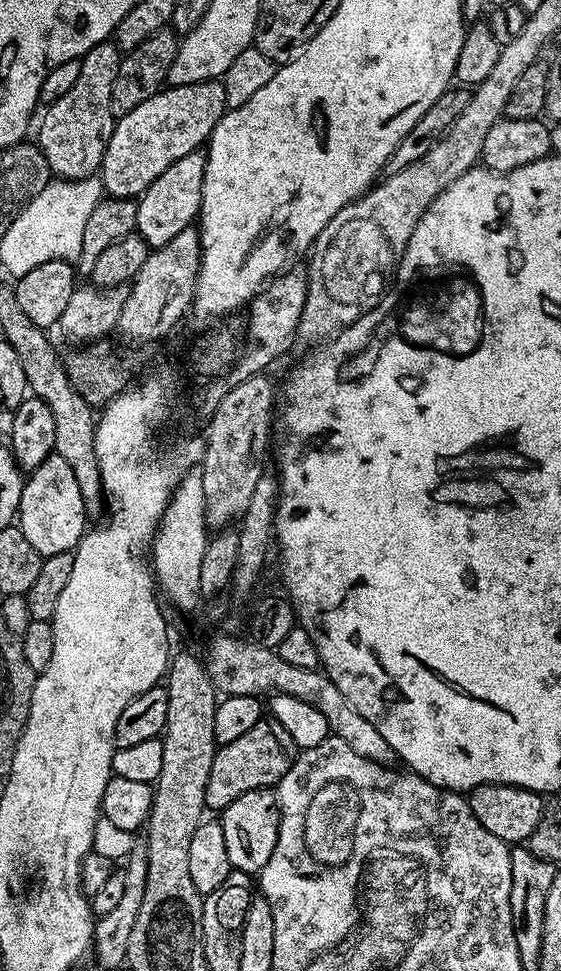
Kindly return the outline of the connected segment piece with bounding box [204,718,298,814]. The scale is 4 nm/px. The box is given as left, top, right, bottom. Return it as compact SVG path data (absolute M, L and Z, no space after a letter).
M262 718L254 722L253 728L246 730L242 738L217 747L214 766L210 766L210 782L206 782L205 809L212 811L213 808L216 811L213 813L220 814L230 806L230 802L234 802L250 790L279 785L297 755L296 743L292 741L290 734L286 734L282 722L271 718Z

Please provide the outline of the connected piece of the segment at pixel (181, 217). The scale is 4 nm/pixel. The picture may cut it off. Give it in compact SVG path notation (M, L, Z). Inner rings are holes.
M197 150L178 158L174 166L162 170L154 182L138 198L136 205L136 232L148 243L149 249L161 248L170 242L170 238L178 238L182 230L193 227L200 215L200 203L204 193L204 171L207 155Z

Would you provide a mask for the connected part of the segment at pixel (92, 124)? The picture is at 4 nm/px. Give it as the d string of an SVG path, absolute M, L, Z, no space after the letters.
M105 42L94 46L80 57L78 79L74 81L74 86L70 86L69 92L62 94L62 98L43 109L38 147L42 150L53 177L81 180L84 176L97 175L99 166L104 161L110 134L117 122L117 117L110 110L110 102L121 59L122 53L115 43Z

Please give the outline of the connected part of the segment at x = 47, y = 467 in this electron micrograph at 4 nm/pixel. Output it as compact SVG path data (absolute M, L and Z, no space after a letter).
M48 456L42 466L27 473L20 495L18 527L42 557L72 552L84 537L86 517L82 493L78 491L78 481L74 479L70 465L60 456Z

